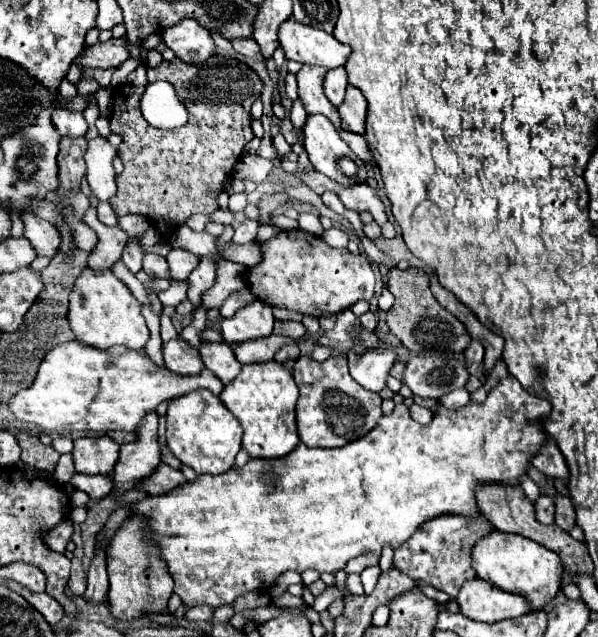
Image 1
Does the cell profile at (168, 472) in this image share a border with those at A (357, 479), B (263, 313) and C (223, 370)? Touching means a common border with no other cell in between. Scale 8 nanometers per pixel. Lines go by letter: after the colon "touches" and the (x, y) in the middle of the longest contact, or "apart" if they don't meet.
A: touches (168, 491)
B: apart
C: apart

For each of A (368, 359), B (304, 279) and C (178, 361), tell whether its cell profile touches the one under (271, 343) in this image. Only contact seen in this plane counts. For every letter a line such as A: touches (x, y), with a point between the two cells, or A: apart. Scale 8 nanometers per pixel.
A: apart
B: apart
C: apart

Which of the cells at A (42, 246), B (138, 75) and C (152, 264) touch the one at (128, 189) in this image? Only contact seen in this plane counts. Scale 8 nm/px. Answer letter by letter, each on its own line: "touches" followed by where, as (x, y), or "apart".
A: apart
B: touches (136, 85)
C: apart

